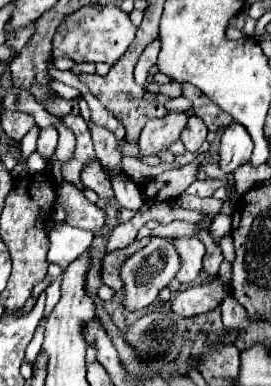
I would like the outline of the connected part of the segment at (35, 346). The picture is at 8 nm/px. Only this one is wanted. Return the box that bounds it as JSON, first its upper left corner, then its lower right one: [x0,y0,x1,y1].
[23,319,45,367]

